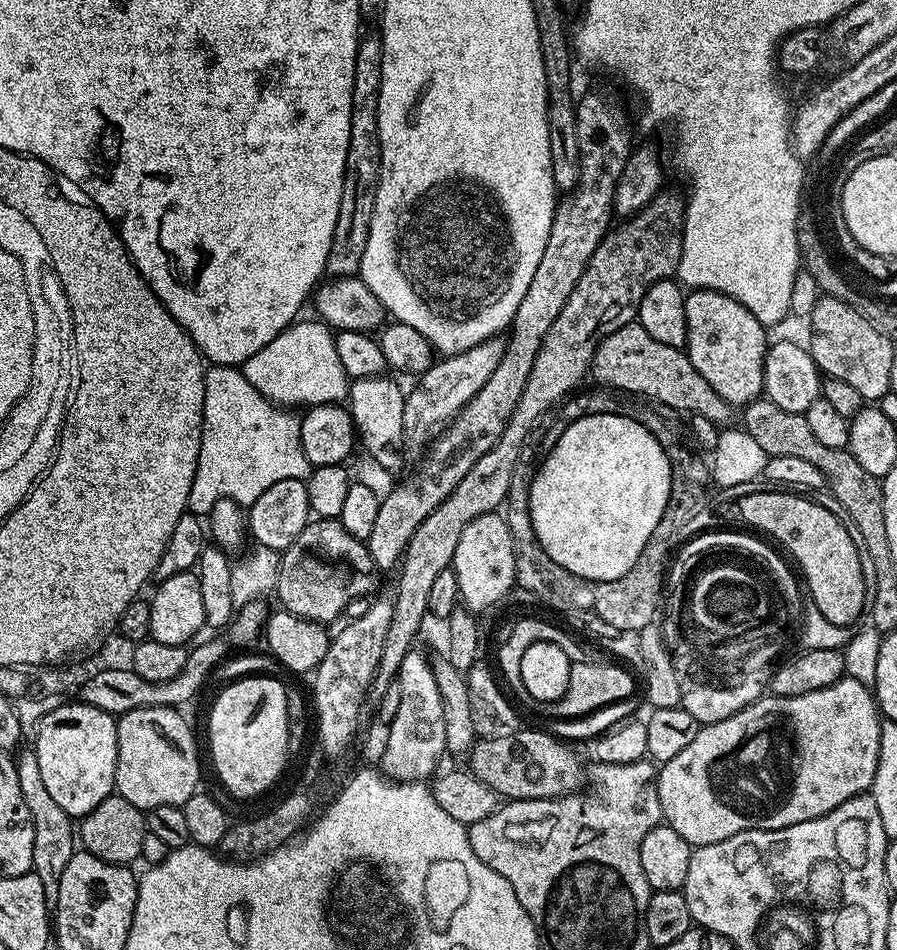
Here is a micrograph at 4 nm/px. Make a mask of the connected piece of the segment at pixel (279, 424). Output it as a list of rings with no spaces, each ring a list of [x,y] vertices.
[[[213,364],[204,373],[204,421],[198,466],[194,474],[194,486],[190,486],[188,511],[193,516],[207,517],[219,500],[232,500],[241,506],[251,506],[274,486],[274,482],[286,482],[286,478],[306,481],[313,471],[312,463],[302,454],[300,416],[295,411],[273,404],[250,382],[246,382],[239,367]]]

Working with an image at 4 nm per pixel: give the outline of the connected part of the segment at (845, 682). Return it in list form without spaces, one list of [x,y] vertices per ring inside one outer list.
[[[845,675],[844,679],[834,682],[834,686],[822,690],[810,690],[810,694],[801,696],[773,696],[764,694],[752,704],[747,704],[742,710],[730,714],[730,718],[722,718],[722,722],[714,722],[700,727],[694,742],[686,746],[675,758],[663,761],[659,765],[656,777],[656,789],[660,805],[664,811],[663,819],[671,828],[678,830],[682,838],[693,846],[722,842],[739,832],[746,830],[766,830],[773,832],[786,826],[794,826],[798,822],[810,822],[814,818],[822,818],[830,814],[842,802],[855,796],[863,796],[869,791],[874,782],[874,770],[878,768],[878,734],[880,733],[880,709],[876,707],[876,697],[873,691],[854,677]]]

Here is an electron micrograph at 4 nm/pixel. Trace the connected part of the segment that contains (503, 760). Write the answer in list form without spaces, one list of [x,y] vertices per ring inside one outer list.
[[[520,730],[516,735],[506,738],[492,738],[490,740],[477,739],[470,753],[470,771],[486,786],[496,792],[497,797],[508,800],[555,800],[557,796],[570,796],[577,791],[580,783],[585,783],[586,768],[581,757],[572,753],[573,745],[557,738],[551,731],[526,732]]]

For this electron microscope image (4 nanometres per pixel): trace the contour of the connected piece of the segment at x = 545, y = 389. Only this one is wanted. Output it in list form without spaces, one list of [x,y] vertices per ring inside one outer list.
[[[664,190],[653,197],[642,211],[617,223],[609,231],[598,250],[594,250],[589,258],[582,278],[578,278],[578,286],[570,290],[570,298],[566,298],[562,314],[558,314],[558,318],[554,318],[554,326],[546,330],[546,338],[542,338],[542,346],[534,358],[522,398],[518,398],[518,406],[508,419],[502,438],[498,438],[490,451],[470,466],[470,474],[466,474],[466,478],[462,478],[451,494],[421,522],[418,530],[414,530],[398,570],[400,578],[395,587],[394,616],[386,632],[377,672],[366,694],[367,707],[379,709],[386,690],[395,683],[402,659],[413,649],[412,640],[417,636],[424,616],[427,617],[431,587],[438,575],[451,567],[462,530],[466,530],[474,518],[497,511],[505,503],[519,452],[526,447],[527,440],[524,439],[528,431],[552,407],[555,409],[584,375],[589,375],[592,360],[596,357],[596,345],[614,334],[614,330],[622,330],[622,326],[633,323],[639,317],[640,303],[646,290],[650,290],[654,282],[677,275],[684,245],[684,206],[685,201],[681,197],[679,200],[674,193]]]

